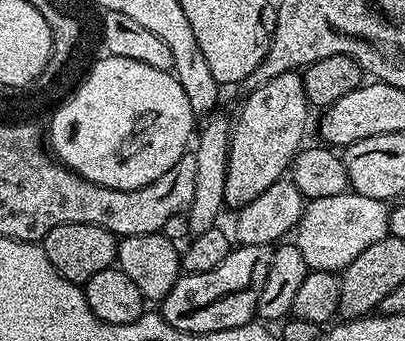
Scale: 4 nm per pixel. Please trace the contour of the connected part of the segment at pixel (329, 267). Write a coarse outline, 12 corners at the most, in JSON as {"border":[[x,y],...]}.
{"border":[[353,191],[310,199],[295,245],[338,273],[388,237],[388,203]]}

